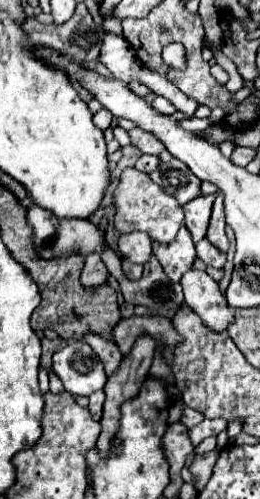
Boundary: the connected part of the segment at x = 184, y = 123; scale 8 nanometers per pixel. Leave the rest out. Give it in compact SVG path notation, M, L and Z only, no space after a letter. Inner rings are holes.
M188 118L188 120L180 120L180 126L190 132L196 132L212 126L212 122L206 120L206 118L204 120L200 120L200 118Z

